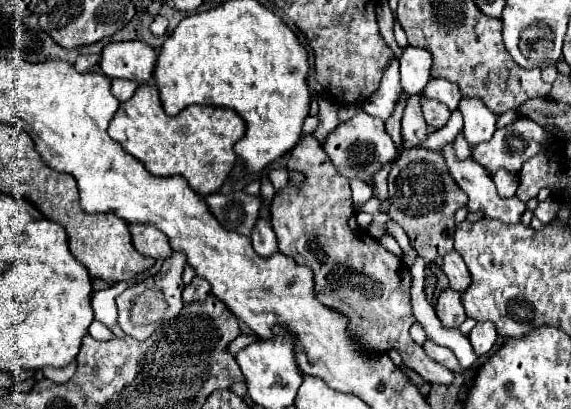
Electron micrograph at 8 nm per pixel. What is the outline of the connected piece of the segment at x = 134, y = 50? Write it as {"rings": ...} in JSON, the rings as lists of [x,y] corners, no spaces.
{"rings":[[[109,42],[101,50],[99,66],[109,78],[149,82],[153,78],[155,58],[155,50],[145,42]]]}

